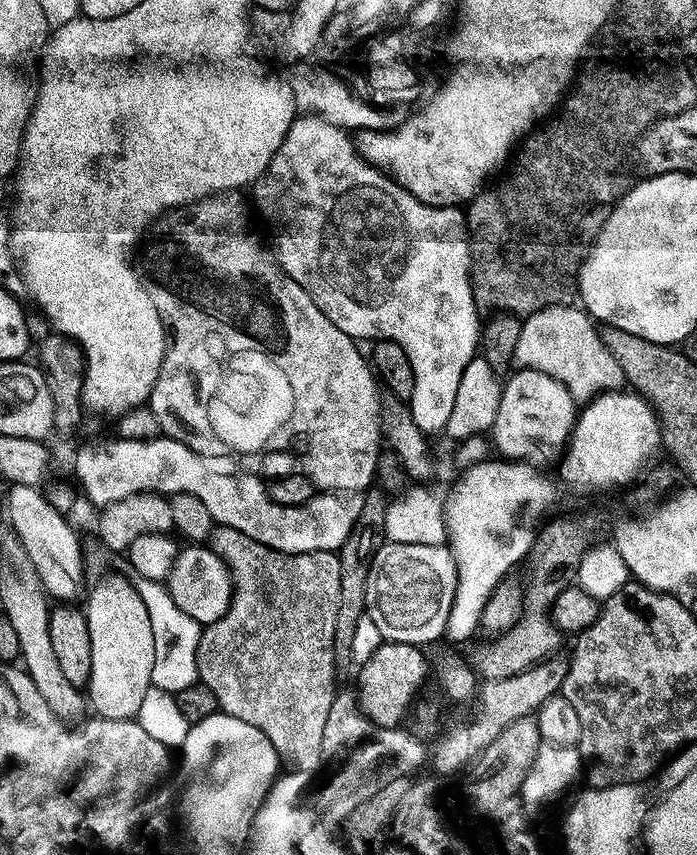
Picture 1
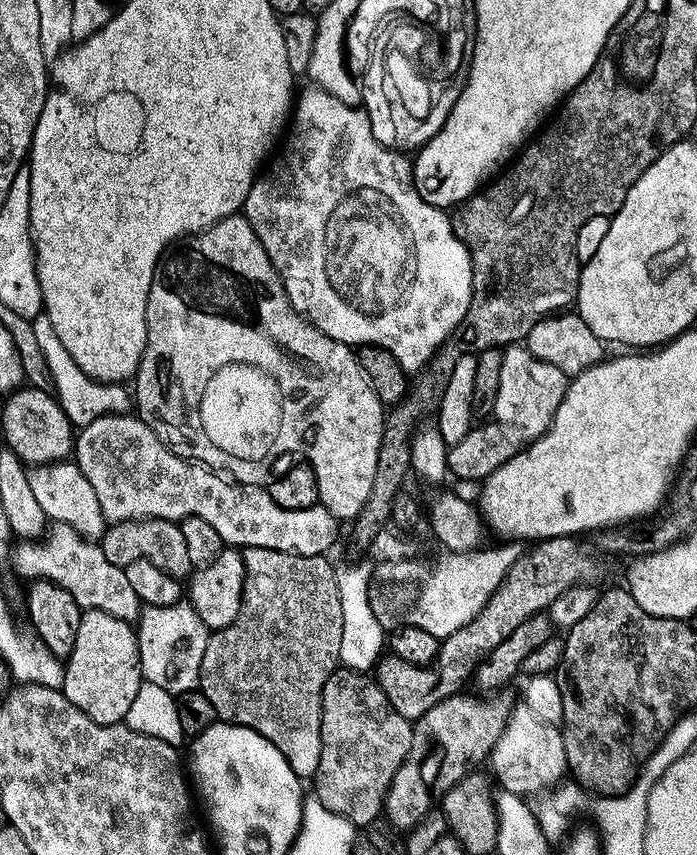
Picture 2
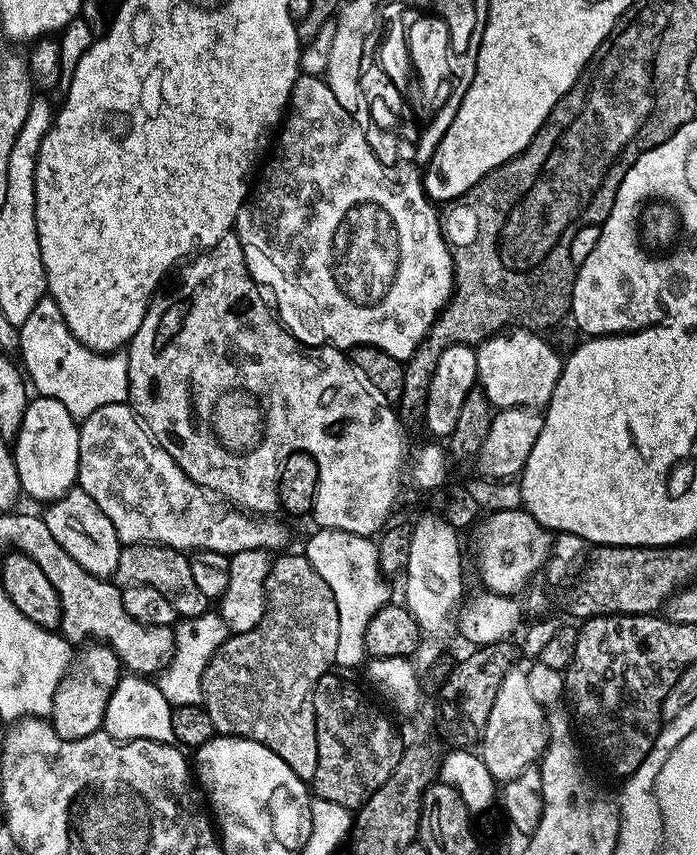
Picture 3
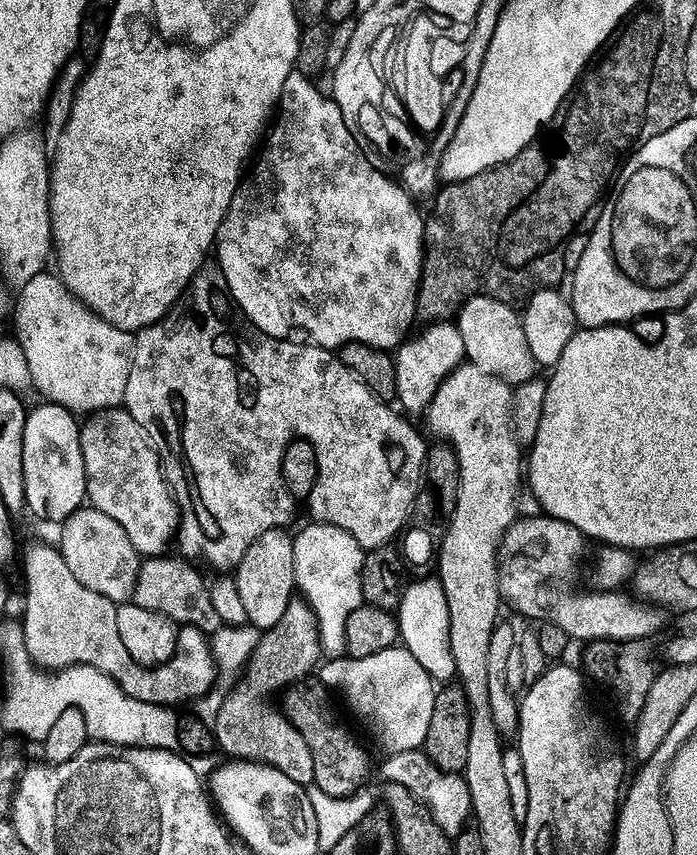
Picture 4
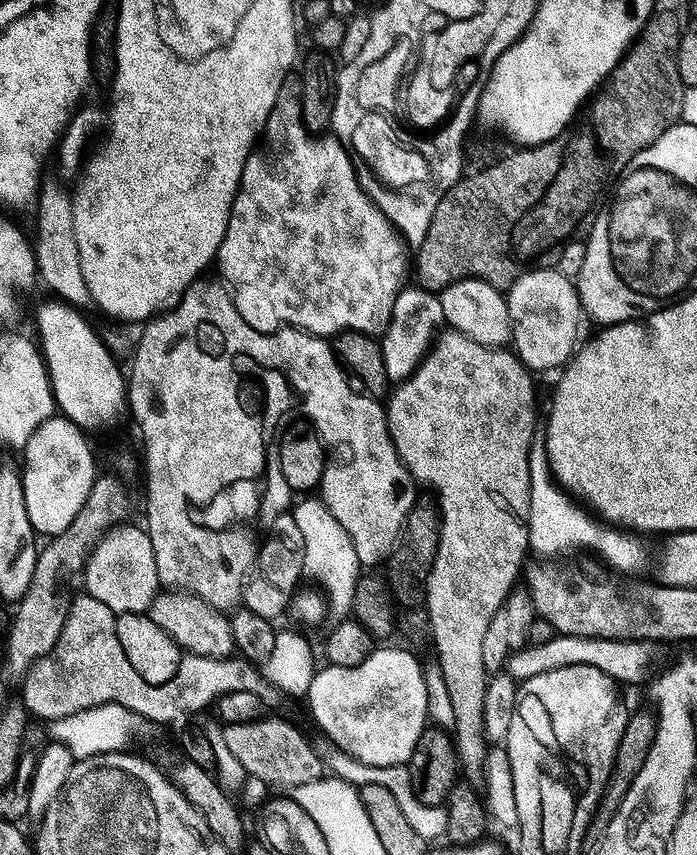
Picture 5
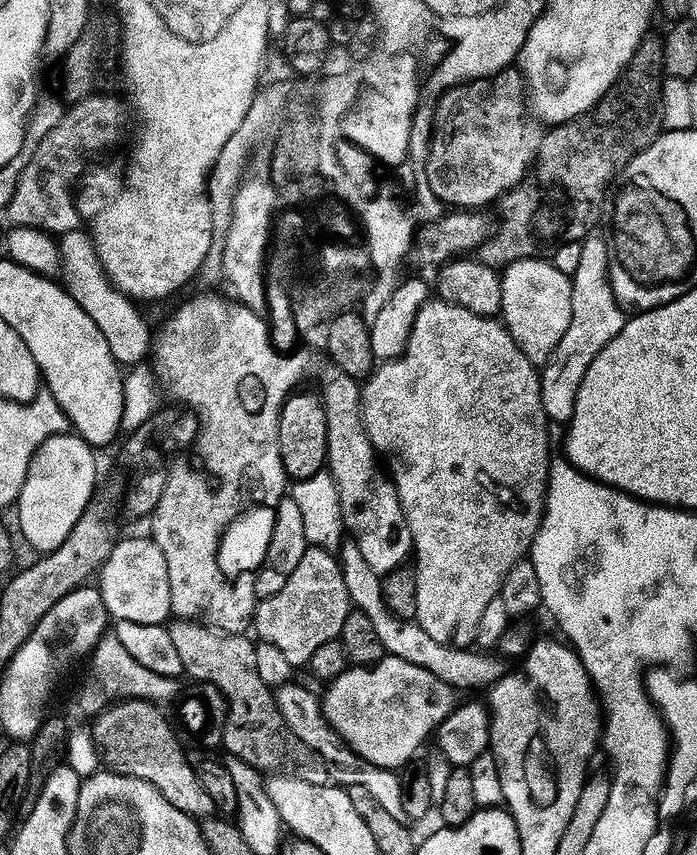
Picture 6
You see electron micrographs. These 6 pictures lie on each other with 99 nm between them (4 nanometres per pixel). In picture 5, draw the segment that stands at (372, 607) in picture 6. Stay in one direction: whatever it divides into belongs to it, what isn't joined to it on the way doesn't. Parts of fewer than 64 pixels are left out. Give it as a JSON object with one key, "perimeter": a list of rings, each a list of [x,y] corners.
{"perimeter":[[[556,635],[550,642],[542,644],[526,644],[509,653],[504,670],[517,682],[529,680],[536,674],[547,670],[561,669],[568,665],[588,665],[602,670],[604,674],[618,684],[632,684],[640,681],[646,674],[650,664],[651,645],[645,641],[597,639],[596,637],[572,637]]]}

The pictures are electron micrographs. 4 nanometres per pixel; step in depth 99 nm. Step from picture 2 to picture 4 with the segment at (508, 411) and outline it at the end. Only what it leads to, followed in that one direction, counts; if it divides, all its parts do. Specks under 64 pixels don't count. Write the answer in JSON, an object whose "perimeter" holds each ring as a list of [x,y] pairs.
{"perimeter":[[[491,294],[472,296],[461,304],[454,323],[462,334],[467,363],[478,366],[478,370],[486,370],[486,374],[494,374],[509,386],[517,386],[535,377],[538,365],[530,354],[530,346],[526,346],[521,313],[512,308],[515,307],[511,303]]]}

